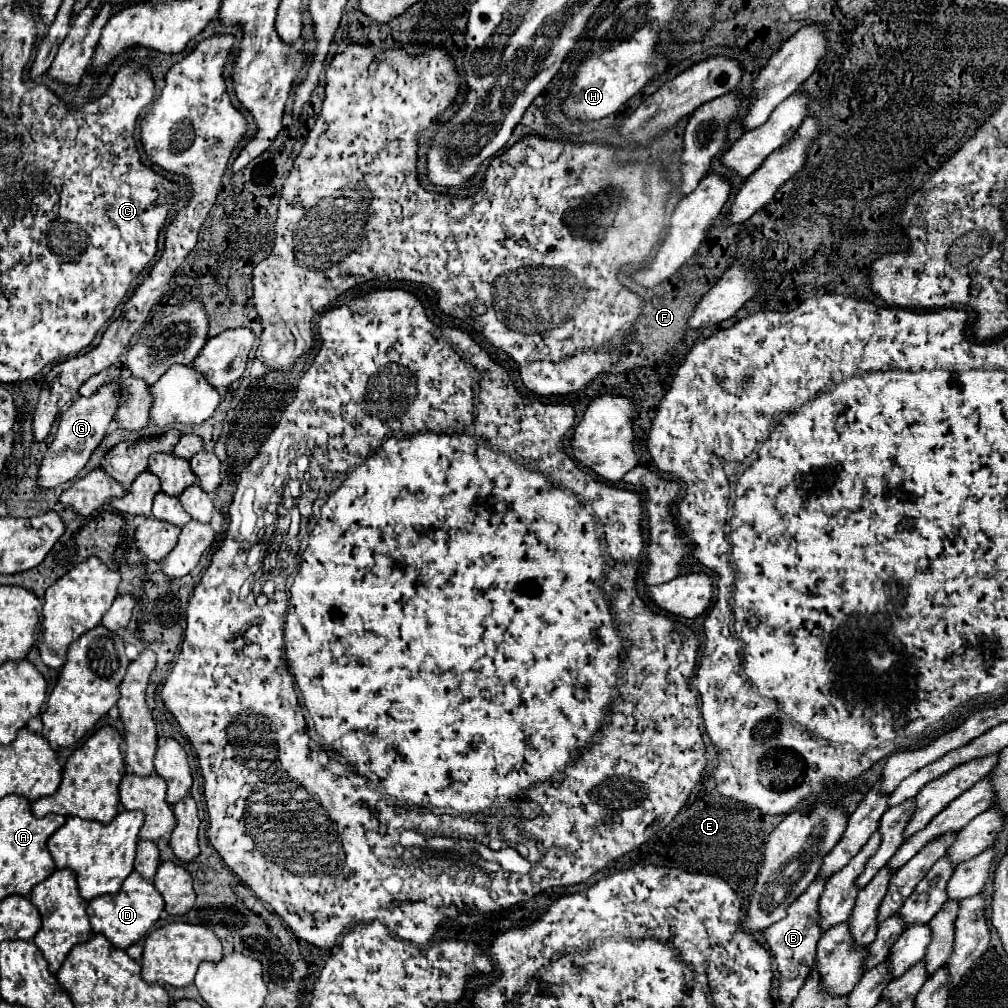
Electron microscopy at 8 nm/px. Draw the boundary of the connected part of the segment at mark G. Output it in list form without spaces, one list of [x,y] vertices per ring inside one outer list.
[[[116,382],[102,386],[94,396],[90,398],[78,398],[66,412],[60,414],[56,438],[48,448],[48,454],[44,454],[40,470],[38,470],[38,488],[50,490],[64,482],[70,482],[78,476],[78,472],[86,466],[90,460],[94,448],[102,442],[108,424],[112,422],[112,414],[116,412]]]

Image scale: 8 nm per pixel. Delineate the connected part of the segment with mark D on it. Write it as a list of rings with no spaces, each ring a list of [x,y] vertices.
[[[132,872],[124,882],[118,894],[112,896],[100,896],[88,902],[86,912],[90,916],[90,926],[94,934],[104,934],[116,948],[126,950],[128,946],[136,944],[160,918],[160,912],[164,910],[164,900],[160,892],[154,888],[152,882],[140,880],[136,872]]]

